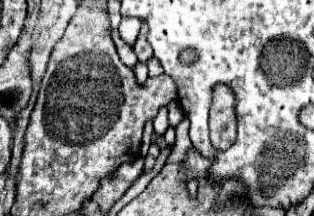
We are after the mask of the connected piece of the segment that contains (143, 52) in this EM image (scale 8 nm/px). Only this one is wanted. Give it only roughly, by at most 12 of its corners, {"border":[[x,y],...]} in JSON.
{"border":[[141,27],[133,51],[141,63],[153,57],[153,49],[147,43],[147,27]]}

